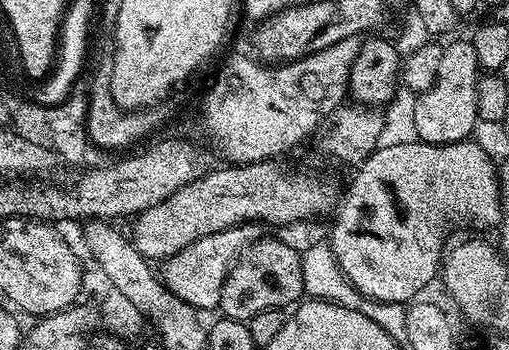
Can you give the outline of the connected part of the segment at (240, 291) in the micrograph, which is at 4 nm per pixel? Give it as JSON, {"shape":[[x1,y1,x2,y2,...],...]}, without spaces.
{"shape":[[262,239,247,246,233,266,223,283,220,312,236,321,248,322,259,311,268,309,284,310,302,300,303,267,301,253,293,250,285,241]]}

